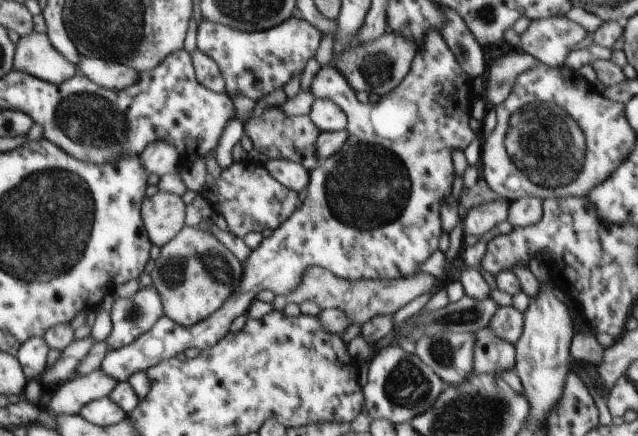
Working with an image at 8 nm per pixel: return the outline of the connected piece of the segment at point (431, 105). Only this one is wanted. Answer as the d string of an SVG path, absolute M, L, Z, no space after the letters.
M434 29L426 34L424 45L416 52L411 70L403 82L389 94L383 95L377 104L360 102L354 88L333 64L321 66L311 82L310 91L316 98L336 102L345 111L348 118L347 142L339 152L324 159L317 169L310 171L305 201L285 222L266 233L261 244L251 251L242 263L242 275L235 292L216 311L190 327L178 325L163 316L149 332L131 344L108 351L99 369L114 381L128 381L137 371L145 373L148 368L177 356L179 352L185 352L187 348L204 351L215 346L229 332L231 322L247 312L261 291L288 296L301 282L305 269L313 265L322 266L338 277L349 280L391 280L415 274L418 266L439 248L439 237L443 232L440 208L444 198L452 192L456 177L451 154L457 148L464 150L476 138L469 127L471 106L476 97L471 78L462 72L441 34Z

